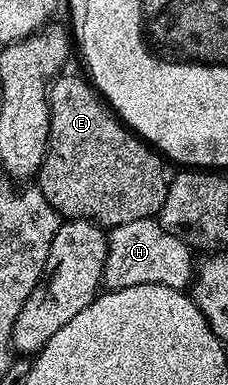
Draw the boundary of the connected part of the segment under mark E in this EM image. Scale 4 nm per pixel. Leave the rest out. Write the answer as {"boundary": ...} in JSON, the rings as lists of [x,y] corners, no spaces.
{"boundary":[[[65,72],[54,78],[50,85],[49,143],[45,145],[41,169],[35,175],[36,185],[43,192],[47,204],[51,204],[57,215],[65,220],[87,220],[102,228],[112,228],[131,224],[131,220],[160,215],[169,187],[162,155],[117,117],[112,106],[97,93],[92,81],[82,78]]]}

